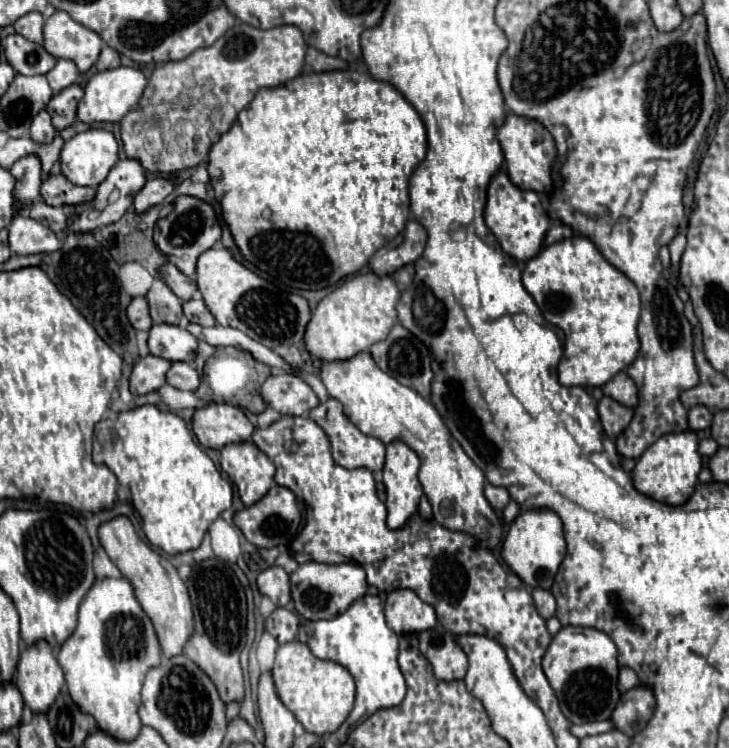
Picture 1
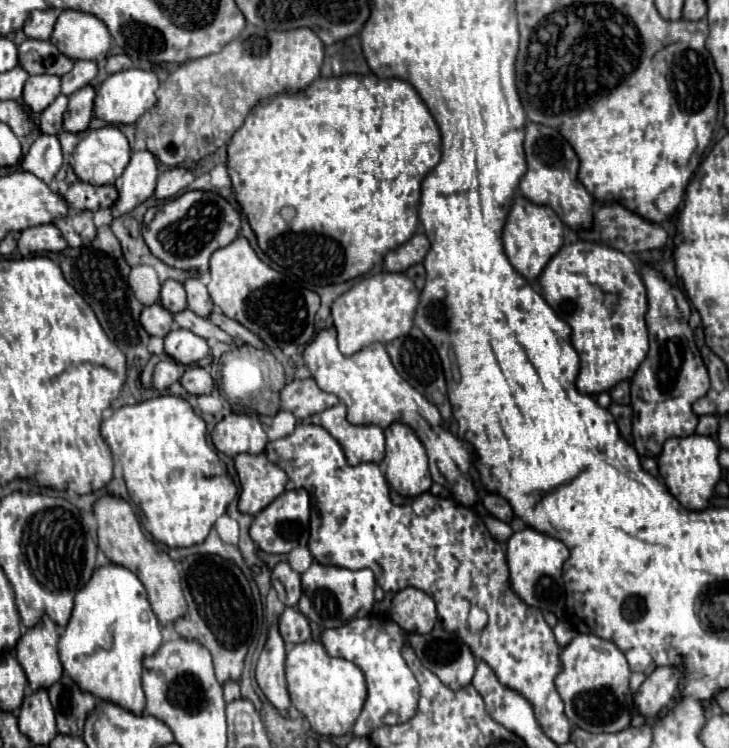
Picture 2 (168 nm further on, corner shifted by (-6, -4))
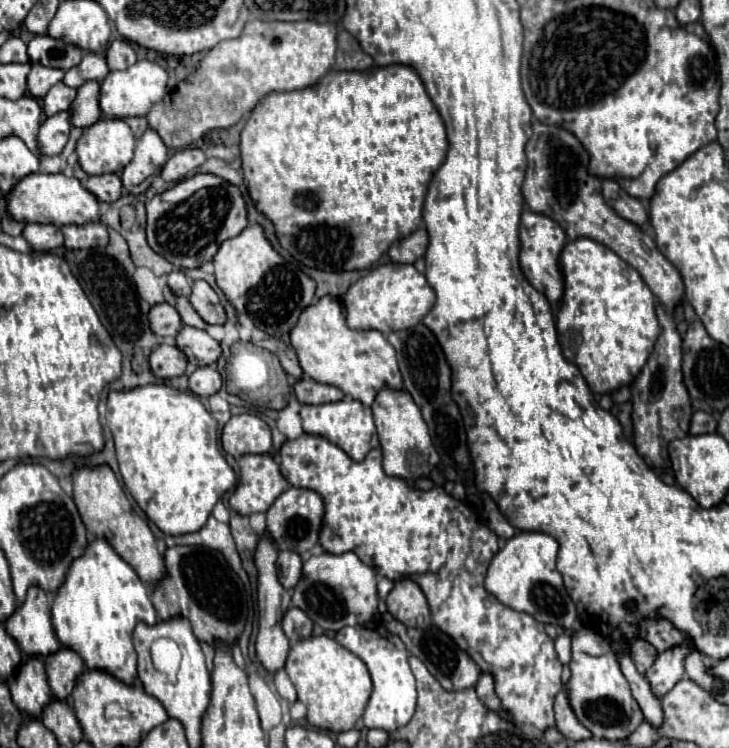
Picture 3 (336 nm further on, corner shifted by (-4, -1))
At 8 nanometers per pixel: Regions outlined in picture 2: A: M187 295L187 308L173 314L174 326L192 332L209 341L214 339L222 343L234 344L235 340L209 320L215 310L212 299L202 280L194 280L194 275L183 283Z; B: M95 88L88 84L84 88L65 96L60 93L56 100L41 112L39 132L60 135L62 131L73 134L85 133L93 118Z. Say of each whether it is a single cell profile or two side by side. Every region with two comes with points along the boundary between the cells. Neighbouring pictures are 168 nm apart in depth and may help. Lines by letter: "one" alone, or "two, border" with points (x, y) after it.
A: two, border (187, 308), (189, 307), (195, 313), (208, 318)
B: two, border (69, 97), (62, 115), (63, 130)

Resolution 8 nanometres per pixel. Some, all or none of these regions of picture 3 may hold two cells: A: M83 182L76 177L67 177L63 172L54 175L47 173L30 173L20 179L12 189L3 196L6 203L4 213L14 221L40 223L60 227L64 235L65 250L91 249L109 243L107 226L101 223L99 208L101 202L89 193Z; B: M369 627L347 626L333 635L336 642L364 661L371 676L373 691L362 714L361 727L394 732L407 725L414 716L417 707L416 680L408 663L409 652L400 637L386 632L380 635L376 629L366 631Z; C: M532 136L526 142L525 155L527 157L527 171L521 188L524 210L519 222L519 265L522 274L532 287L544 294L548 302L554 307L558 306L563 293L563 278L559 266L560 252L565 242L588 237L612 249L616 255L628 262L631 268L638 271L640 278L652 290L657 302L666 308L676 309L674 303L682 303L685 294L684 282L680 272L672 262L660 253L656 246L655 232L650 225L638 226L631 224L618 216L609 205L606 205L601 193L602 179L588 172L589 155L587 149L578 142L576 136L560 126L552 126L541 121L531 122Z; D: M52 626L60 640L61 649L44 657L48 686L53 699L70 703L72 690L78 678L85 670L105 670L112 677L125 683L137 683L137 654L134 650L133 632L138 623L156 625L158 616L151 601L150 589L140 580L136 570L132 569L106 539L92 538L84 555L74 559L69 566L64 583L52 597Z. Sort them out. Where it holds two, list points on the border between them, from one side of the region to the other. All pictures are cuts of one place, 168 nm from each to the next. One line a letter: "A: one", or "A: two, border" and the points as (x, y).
A: two, border (100, 221), (91, 220), (82, 224), (63, 224), (60, 227)
B: one
C: two, border (525, 208), (549, 216), (563, 230), (568, 240)
D: two, border (61, 646), (69, 646), (73, 649), (78, 654), (85, 669)

